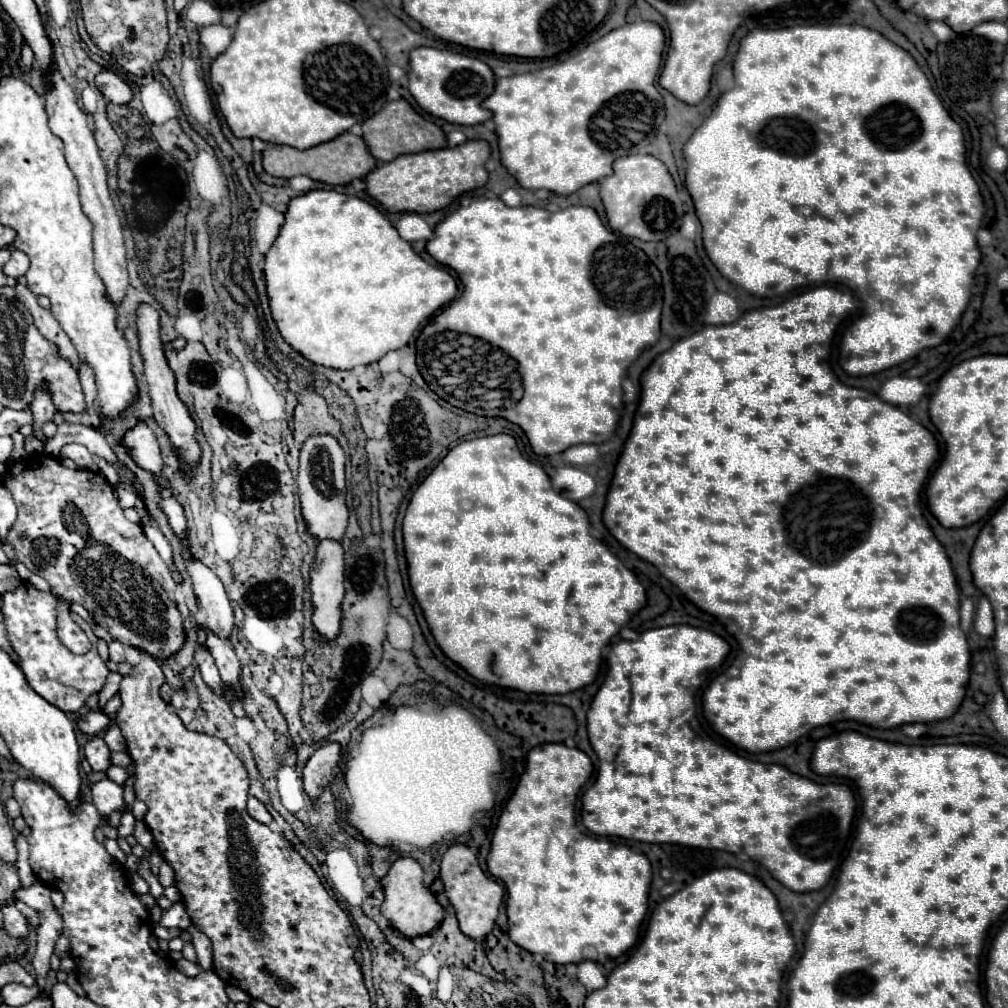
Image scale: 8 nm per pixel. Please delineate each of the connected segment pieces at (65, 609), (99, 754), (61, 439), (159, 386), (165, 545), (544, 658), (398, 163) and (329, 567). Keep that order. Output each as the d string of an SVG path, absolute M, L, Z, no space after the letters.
M57 600L59 604L59 618L57 618L57 634L59 640L73 652L73 654L85 654L89 650L89 640L85 636L85 632L71 620L69 616L69 606L61 600Z
M93 738L87 746L85 746L85 758L91 764L93 772L103 772L109 768L109 748L103 742L103 738Z
M63 422L61 426L57 426L57 434L53 440L47 440L45 444L45 454L53 456L53 458L59 458L59 450L65 446L65 444L71 444L71 442L77 442L77 444L83 444L89 448L89 452L95 452L99 454L101 458L105 458L109 464L113 464L121 478L127 482L127 484L135 484L135 478L133 474L121 466L117 462L117 456L113 454L113 450L107 446L107 442L103 440L103 436L93 428L93 426L85 426L85 424L69 424L69 422Z
M147 304L139 306L139 310L137 310L137 330L139 330L141 356L143 356L143 362L145 362L145 378L147 378L147 384L149 384L149 396L151 396L151 404L153 404L153 416L155 416L157 424L169 434L173 448L183 452L183 456L187 460L187 470L191 470L191 466L201 456L199 444L195 440L195 422L191 420L185 404L175 394L175 376L169 370L165 354L163 354L163 344L159 340L159 314L157 314L155 308L151 308Z
M136 505L134 510L141 517L141 525L144 535L148 538L151 544L157 548L157 552L161 554L161 558L167 562L167 566L171 568L171 574L173 574L173 578L175 578L177 582L181 582L181 576L179 576L179 574L173 570L173 562L171 562L171 546L169 546L169 542L167 542L165 536L154 525L152 518L141 506Z
M495 434L485 438L475 438L457 444L447 452L447 456L433 468L433 472L419 484L413 492L411 502L405 510L403 518L403 542L405 542L405 558L407 558L407 572L409 584L415 594L417 604L423 610L423 616L429 624L429 630L443 650L443 654L459 664L467 674L477 678L483 684L495 684L501 688L521 690L527 694L567 694L575 692L587 684L591 684L597 676L601 650L603 646L619 634L619 630L627 624L627 620L645 606L645 590L639 584L637 576L627 570L609 550L605 544L589 536L589 520L583 508L563 496L559 496L549 476L543 472L541 466L527 462L515 440L507 434Z
M465 142L455 148L441 148L417 154L403 154L391 162L379 164L365 178L365 192L375 198L387 212L429 214L451 204L459 194L481 188L487 182L485 160L489 158L487 142Z
M321 540L317 544L315 560L309 570L309 590L311 590L311 604L313 604L313 628L321 636L321 640L333 640L337 632L341 632L341 600L343 600L343 548L341 542Z

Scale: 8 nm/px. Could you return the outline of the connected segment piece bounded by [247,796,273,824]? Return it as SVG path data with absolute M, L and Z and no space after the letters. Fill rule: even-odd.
M249 796L247 812L249 812L249 816L253 816L253 818L255 818L257 822L261 822L261 824L271 824L271 822L273 822L271 814L267 812L267 808L265 808L257 798L253 798L253 796Z

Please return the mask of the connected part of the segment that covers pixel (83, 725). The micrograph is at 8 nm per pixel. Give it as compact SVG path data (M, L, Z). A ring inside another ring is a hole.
M91 710L91 712L87 712L85 716L81 716L79 722L77 722L79 730L81 730L83 734L87 734L87 736L99 734L101 730L107 728L107 724L109 724L109 716L105 716L101 710Z

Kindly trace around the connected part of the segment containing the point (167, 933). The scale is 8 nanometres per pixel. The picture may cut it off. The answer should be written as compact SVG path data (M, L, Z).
M156 923L153 927L153 934L160 939L171 940L181 934L181 929L179 928L165 928L160 923Z

